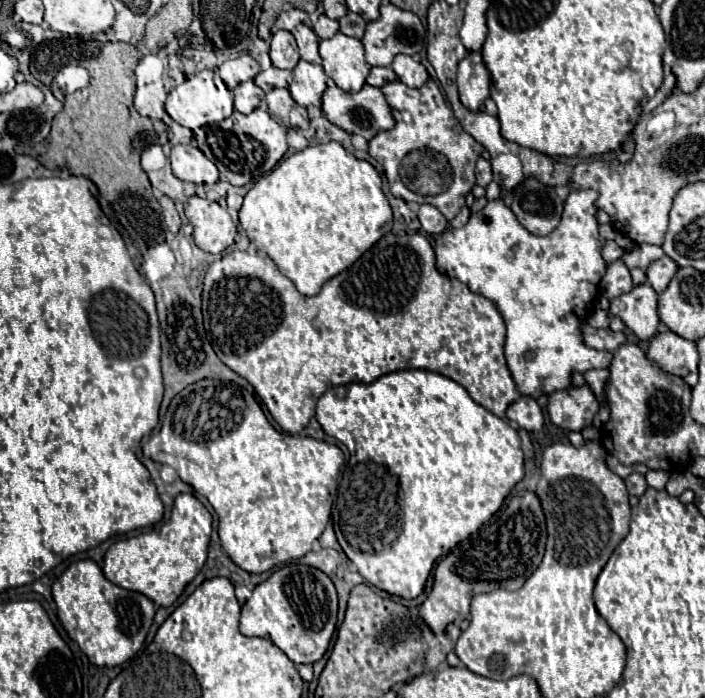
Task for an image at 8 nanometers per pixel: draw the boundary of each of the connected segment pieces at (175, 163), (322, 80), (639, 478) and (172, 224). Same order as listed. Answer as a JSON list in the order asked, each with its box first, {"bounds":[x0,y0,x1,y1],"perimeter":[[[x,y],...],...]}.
[{"bounds":[170,145,218,185],"perimeter":[[[174,145],[170,153],[172,171],[182,181],[190,183],[206,183],[212,185],[218,181],[218,169],[216,165],[198,149],[192,145]]]},{"bounds":[288,59,328,107],"perimeter":[[[300,59],[292,73],[294,73],[294,81],[290,83],[288,89],[294,97],[294,101],[304,107],[308,107],[308,105],[320,107],[322,93],[326,89],[326,81],[328,81],[322,65],[314,65],[314,63]]]},{"bounds":[626,471,648,497],"perimeter":[[[636,471],[628,475],[626,487],[628,487],[628,493],[630,493],[630,495],[636,495],[636,497],[640,497],[640,495],[648,489],[644,475],[642,475],[642,473],[636,473]]]},{"bounds":[160,195,180,233],"perimeter":[[[162,195],[160,197],[160,205],[162,205],[162,213],[164,213],[164,221],[166,221],[168,229],[172,233],[178,233],[178,229],[180,229],[180,217],[178,217],[178,211],[176,211],[172,199],[166,197],[166,195]]]}]

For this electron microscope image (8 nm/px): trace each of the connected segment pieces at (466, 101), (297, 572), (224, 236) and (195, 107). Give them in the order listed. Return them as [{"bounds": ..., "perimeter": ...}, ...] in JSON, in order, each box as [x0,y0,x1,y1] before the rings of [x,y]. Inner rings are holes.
[{"bounds":[458,53,490,111],"perimeter":[[[468,53],[458,65],[458,91],[460,101],[470,111],[480,111],[490,97],[490,73],[480,53]]]},{"bounds":[240,565,338,665],"perimeter":[[[284,565],[276,569],[264,583],[256,585],[252,597],[242,605],[240,633],[248,637],[264,637],[278,645],[296,665],[318,661],[336,629],[338,597],[328,575],[306,565]]]},{"bounds":[186,195,236,253],"perimeter":[[[194,195],[186,203],[186,217],[194,227],[194,241],[202,251],[222,253],[234,243],[236,225],[218,203]]]},{"bounds":[166,71,234,131],"perimeter":[[[200,71],[196,75],[190,75],[182,85],[178,85],[174,91],[170,91],[170,95],[166,99],[166,111],[176,123],[196,131],[196,129],[200,129],[204,125],[220,123],[222,119],[232,115],[232,111],[234,111],[232,93],[224,85],[224,81],[220,81],[220,87],[216,85],[214,71]]]}]

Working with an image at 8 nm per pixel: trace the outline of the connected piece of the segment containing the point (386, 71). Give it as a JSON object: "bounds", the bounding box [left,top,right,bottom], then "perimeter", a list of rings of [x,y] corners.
{"bounds":[366,67,398,87],"perimeter":[[[372,67],[366,83],[372,85],[372,87],[384,87],[386,83],[396,81],[396,79],[398,79],[398,77],[396,77],[396,73],[392,71],[392,67]]]}

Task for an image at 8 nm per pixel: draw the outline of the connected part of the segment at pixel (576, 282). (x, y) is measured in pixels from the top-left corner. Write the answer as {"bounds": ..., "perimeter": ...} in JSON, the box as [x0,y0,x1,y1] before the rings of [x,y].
{"bounds":[434,191,612,397],"perimeter":[[[570,191],[564,213],[558,227],[546,235],[538,237],[528,233],[510,207],[504,205],[502,199],[488,201],[488,205],[472,213],[468,223],[460,229],[448,227],[438,239],[435,239],[434,250],[436,265],[440,271],[446,271],[450,277],[466,283],[472,293],[484,295],[490,299],[506,323],[506,341],[504,355],[510,367],[510,373],[518,385],[522,395],[540,397],[550,395],[554,391],[564,391],[572,387],[574,373],[586,373],[590,369],[606,369],[612,363],[610,351],[596,351],[584,345],[582,323],[592,311],[594,301],[600,295],[598,283],[606,273],[606,261],[600,255],[600,239],[598,239],[598,221],[596,221],[596,191]]]}

